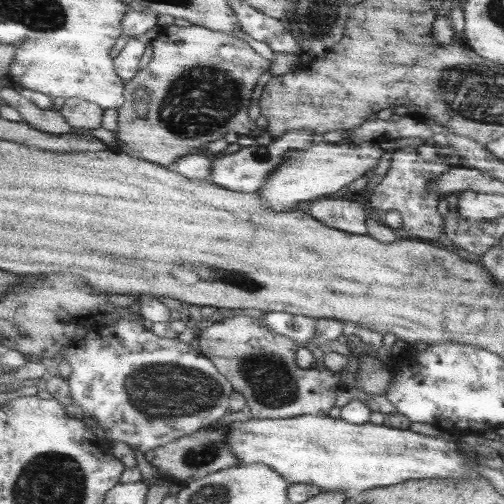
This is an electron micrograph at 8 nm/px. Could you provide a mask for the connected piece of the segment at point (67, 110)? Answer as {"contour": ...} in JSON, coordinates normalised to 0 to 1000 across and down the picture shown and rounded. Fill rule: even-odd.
{"contour":[[[135,194],[117,220],[147,254],[147,262],[163,264],[202,250],[210,218],[169,196]]]}

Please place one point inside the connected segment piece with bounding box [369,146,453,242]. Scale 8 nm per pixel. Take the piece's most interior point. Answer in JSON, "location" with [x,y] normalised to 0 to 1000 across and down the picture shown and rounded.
{"location":[812,371]}

